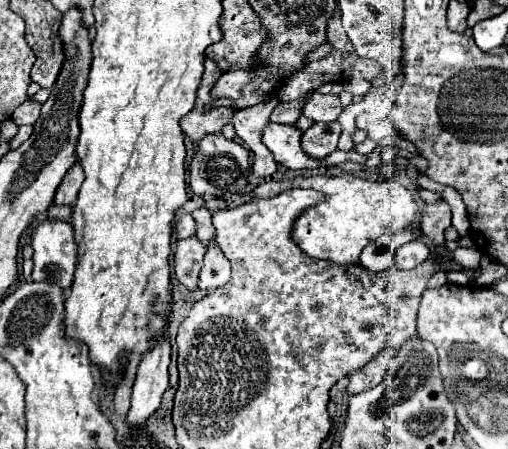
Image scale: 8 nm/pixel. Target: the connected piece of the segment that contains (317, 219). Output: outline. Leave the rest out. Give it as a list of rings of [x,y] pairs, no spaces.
[[[355,175],[339,177],[295,177],[285,181],[267,181],[253,189],[255,199],[269,199],[291,187],[307,187],[325,193],[325,199],[305,209],[293,223],[293,241],[315,259],[333,263],[357,263],[361,249],[385,233],[399,233],[415,221],[419,205],[409,189],[397,181],[365,181]]]

